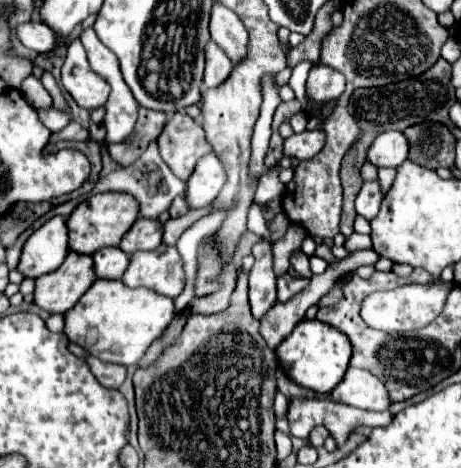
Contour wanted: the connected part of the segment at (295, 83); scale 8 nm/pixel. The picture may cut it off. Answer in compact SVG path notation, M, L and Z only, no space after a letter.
M302 62L302 64L298 64L298 66L292 70L292 76L290 76L290 80L288 80L288 86L294 90L296 98L301 102L302 112L304 112L308 119L310 118L310 115L306 113L307 104L306 100L304 100L304 84L306 84L306 78L308 78L310 68L312 68L310 62Z

